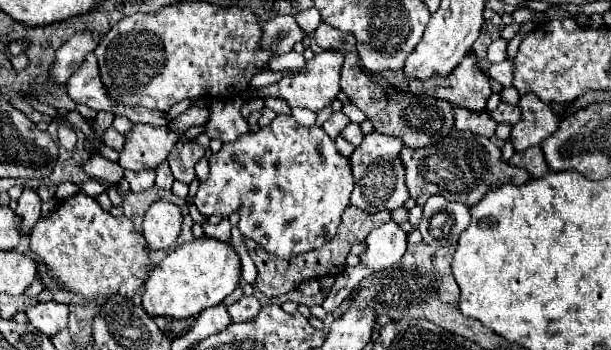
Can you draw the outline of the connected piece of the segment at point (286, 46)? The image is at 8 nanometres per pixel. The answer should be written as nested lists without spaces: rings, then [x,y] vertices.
[[[277,16],[267,20],[261,24],[261,32],[261,48],[273,50],[275,56],[291,52],[293,44],[305,38],[293,16]]]

